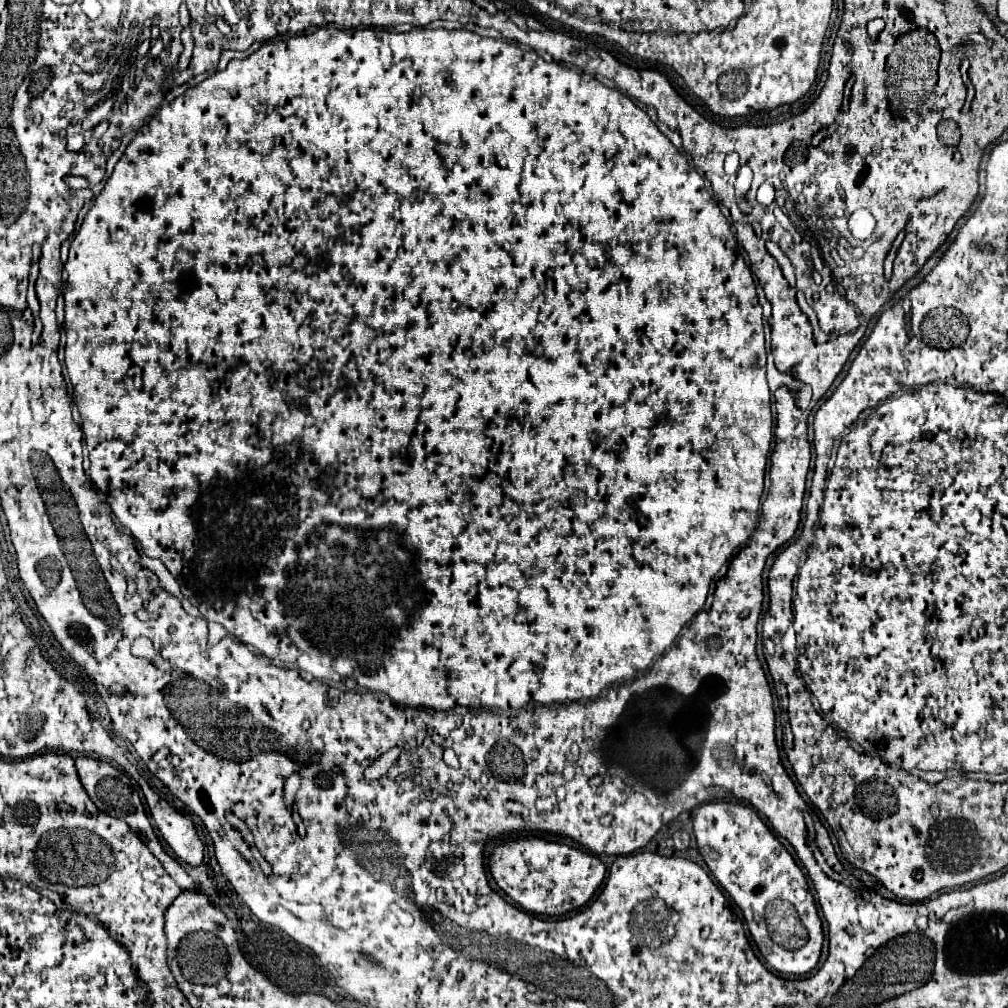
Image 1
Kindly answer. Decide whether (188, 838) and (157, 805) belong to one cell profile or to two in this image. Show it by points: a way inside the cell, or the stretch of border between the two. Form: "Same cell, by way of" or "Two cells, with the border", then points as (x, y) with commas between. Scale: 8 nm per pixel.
Same cell, by way of (183, 839), (177, 826)

